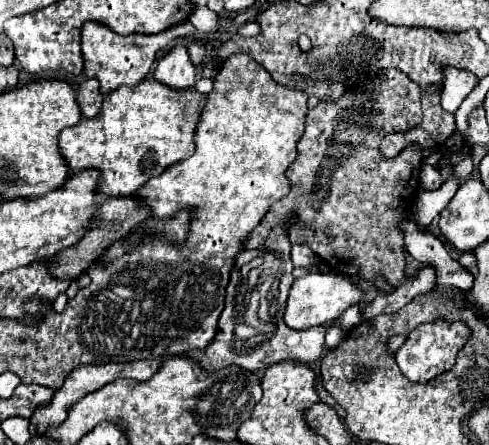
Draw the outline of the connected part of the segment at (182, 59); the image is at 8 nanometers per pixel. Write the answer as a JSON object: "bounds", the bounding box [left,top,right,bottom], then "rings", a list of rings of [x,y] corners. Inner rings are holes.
{"bounds":[155,44,195,90],"rings":[[[185,44],[171,48],[155,68],[155,78],[167,86],[177,90],[191,88],[195,84],[195,66],[189,60],[189,52]]]}

